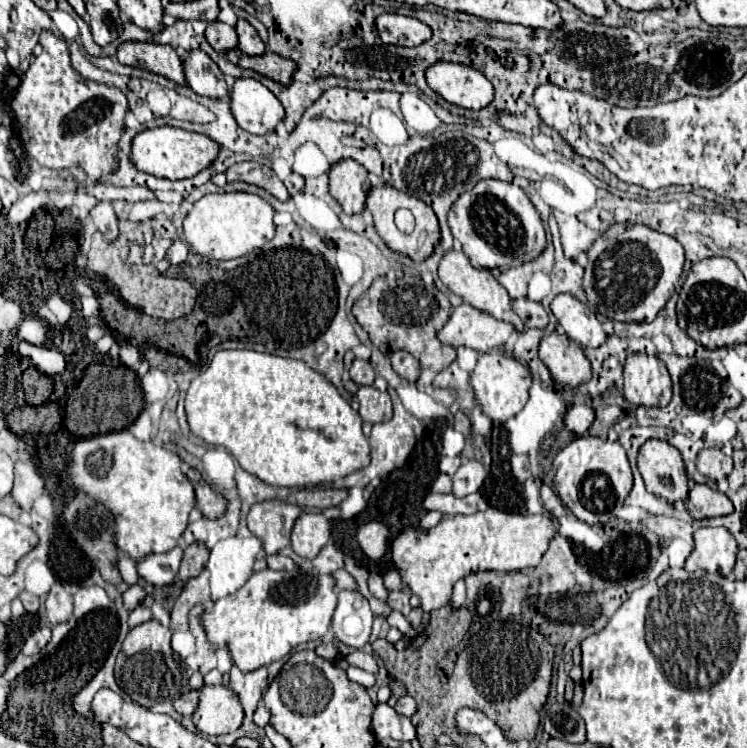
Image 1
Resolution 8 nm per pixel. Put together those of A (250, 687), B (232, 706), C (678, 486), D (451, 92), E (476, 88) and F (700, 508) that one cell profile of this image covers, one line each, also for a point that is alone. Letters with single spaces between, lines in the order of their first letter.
A
B
C
D E
F

